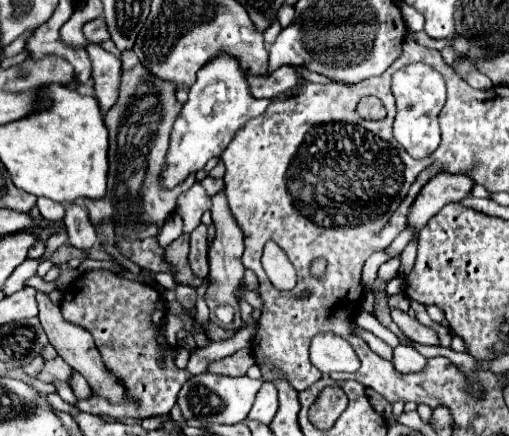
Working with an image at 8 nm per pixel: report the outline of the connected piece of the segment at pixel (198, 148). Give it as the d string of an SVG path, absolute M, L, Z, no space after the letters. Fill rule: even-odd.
M226 56L210 60L198 72L198 80L188 90L188 102L182 106L182 112L174 122L170 150L166 154L166 166L158 178L160 186L170 190L182 184L190 174L202 170L210 158L220 158L222 152L228 148L232 136L236 134L236 128L240 128L244 120L260 116L260 112L264 112L270 102L271 99L252 98L244 72L240 72L236 60Z

